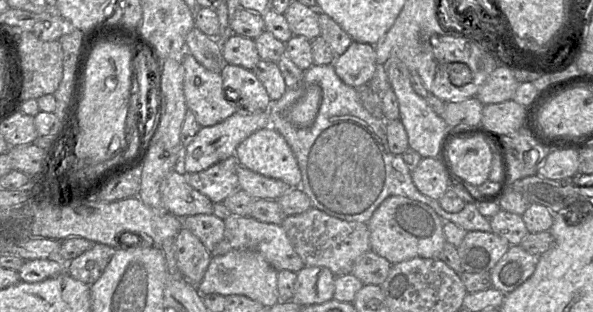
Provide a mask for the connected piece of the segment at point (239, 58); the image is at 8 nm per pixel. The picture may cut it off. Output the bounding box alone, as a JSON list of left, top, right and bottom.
[221,34,260,69]

